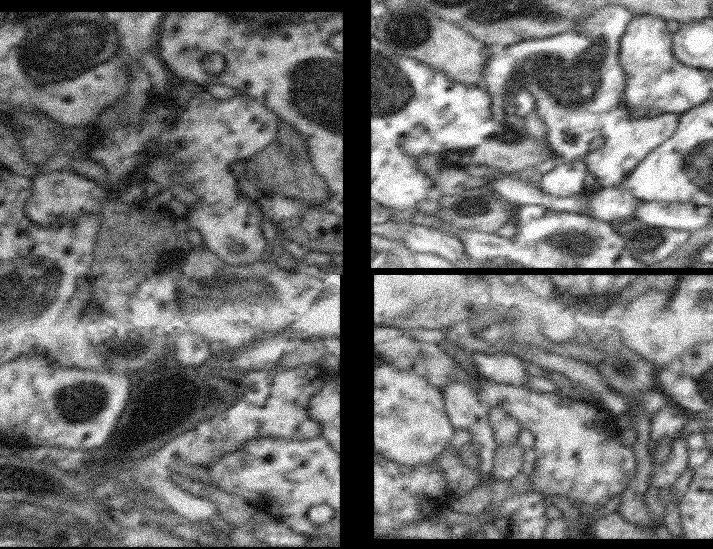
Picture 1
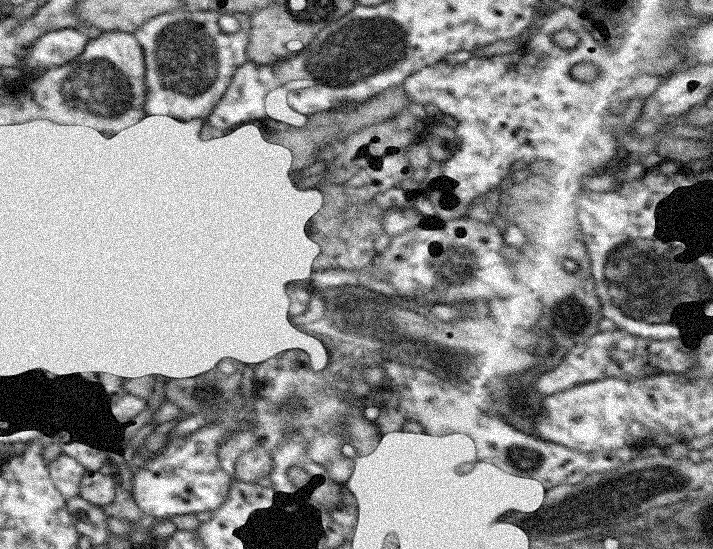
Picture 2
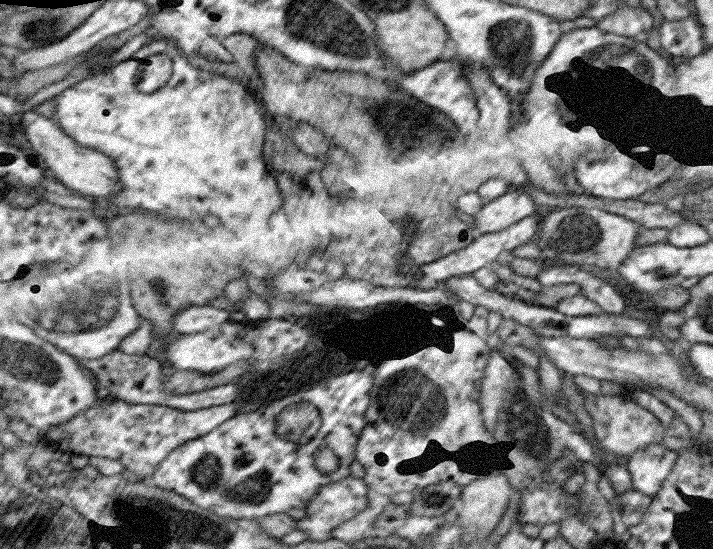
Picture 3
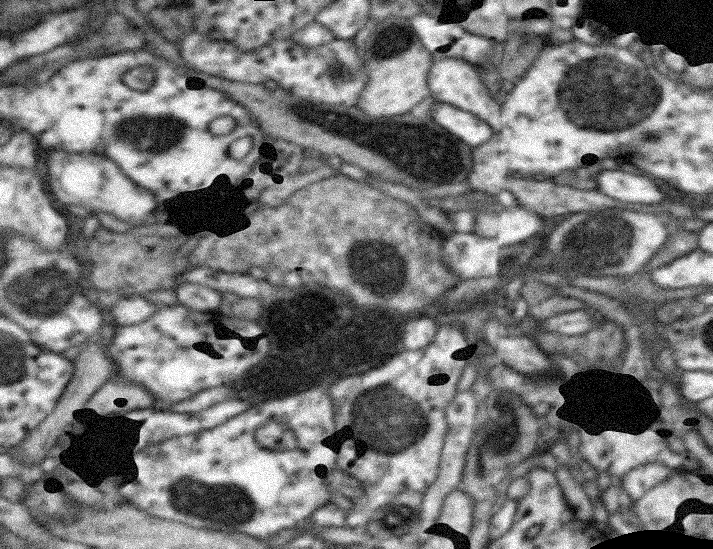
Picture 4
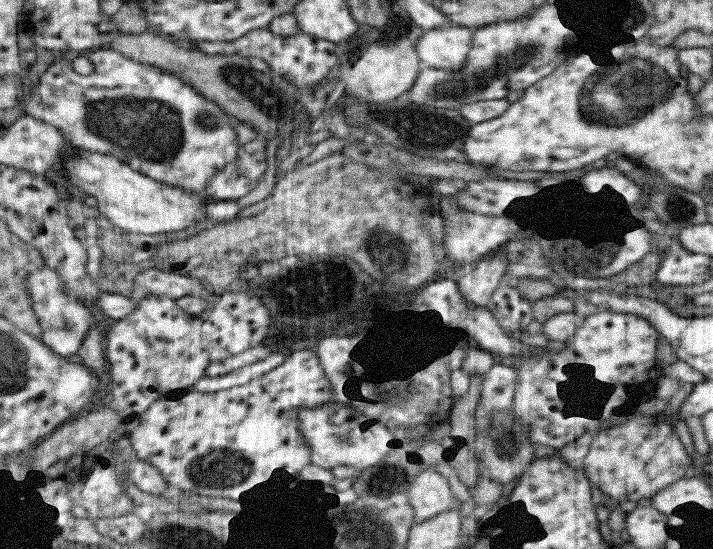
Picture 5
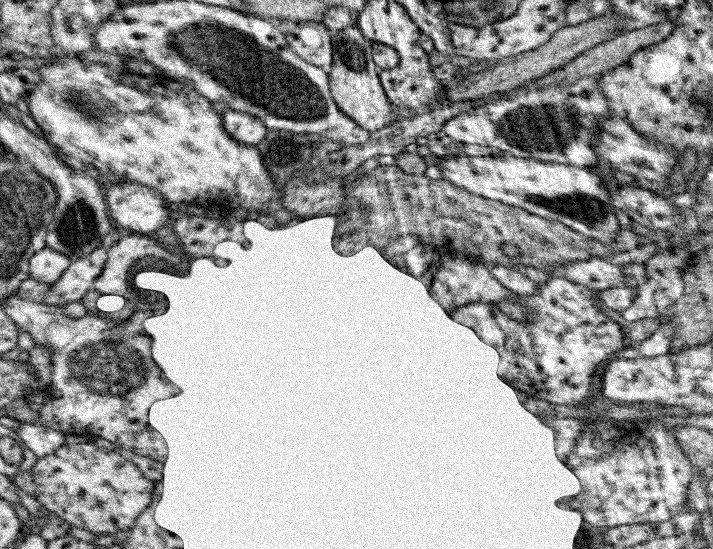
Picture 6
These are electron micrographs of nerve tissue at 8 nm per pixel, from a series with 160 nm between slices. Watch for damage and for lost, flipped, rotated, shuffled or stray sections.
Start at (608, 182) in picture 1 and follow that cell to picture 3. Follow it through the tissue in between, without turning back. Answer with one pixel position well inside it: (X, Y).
(510, 42)

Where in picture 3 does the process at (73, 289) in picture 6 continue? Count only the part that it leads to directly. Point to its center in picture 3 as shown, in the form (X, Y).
(659, 267)

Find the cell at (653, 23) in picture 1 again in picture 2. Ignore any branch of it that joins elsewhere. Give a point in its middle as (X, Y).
(104, 92)

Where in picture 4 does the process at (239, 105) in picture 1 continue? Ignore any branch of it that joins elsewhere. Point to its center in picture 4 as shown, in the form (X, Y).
(160, 133)

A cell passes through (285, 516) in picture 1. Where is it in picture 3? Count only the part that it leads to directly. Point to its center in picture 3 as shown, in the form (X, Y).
(341, 501)

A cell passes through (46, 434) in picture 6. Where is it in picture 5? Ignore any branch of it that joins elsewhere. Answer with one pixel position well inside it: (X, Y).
(707, 396)

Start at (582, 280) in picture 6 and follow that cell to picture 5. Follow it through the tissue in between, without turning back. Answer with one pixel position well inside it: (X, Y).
(159, 283)

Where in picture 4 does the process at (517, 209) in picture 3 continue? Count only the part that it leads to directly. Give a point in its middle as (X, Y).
(469, 256)

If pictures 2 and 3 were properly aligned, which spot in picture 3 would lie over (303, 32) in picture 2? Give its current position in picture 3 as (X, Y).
(401, 17)

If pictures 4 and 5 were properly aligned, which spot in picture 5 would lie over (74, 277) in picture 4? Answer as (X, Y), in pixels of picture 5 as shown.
(83, 268)

